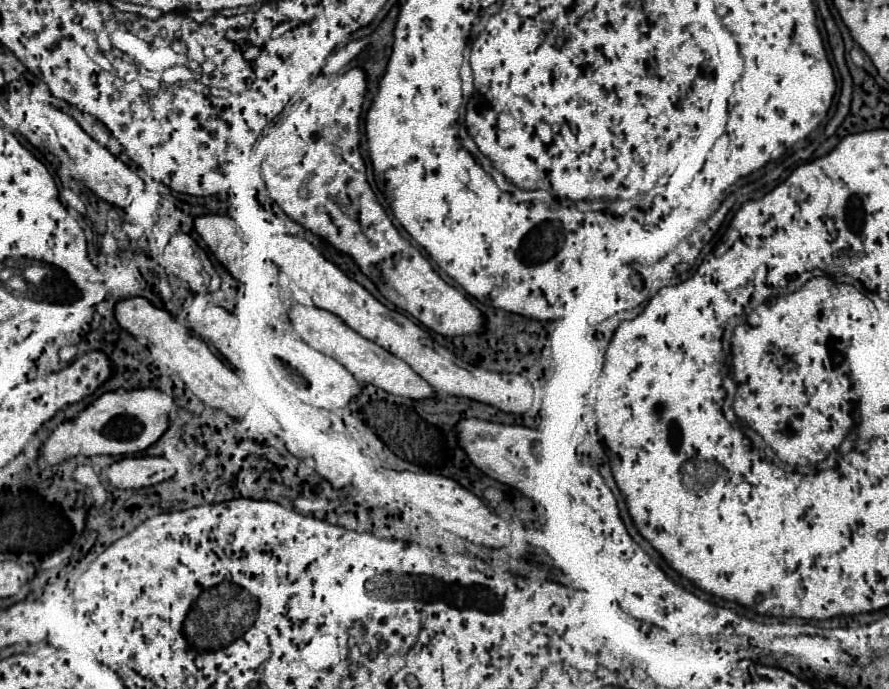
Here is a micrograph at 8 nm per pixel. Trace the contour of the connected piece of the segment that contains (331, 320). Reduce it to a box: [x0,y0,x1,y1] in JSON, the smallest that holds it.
[289,306,437,400]

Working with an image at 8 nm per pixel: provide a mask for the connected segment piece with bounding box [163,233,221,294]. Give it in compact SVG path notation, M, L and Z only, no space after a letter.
M184 233L176 234L172 237L168 245L165 247L163 254L163 268L171 268L171 272L185 280L189 284L189 290L193 294L205 294L205 292L215 292L221 286L221 280L209 260L209 256L195 244L193 238L185 238Z

